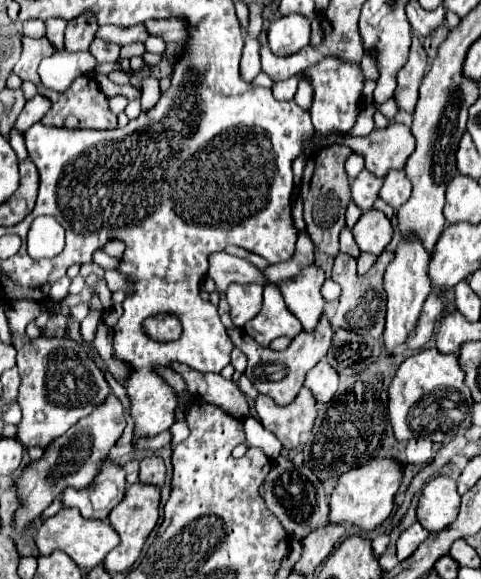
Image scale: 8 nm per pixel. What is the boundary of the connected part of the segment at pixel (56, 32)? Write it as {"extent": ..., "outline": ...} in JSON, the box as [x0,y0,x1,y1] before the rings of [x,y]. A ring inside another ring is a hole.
{"extent":[46,19,68,51],"outline":[[[50,19],[50,21],[46,21],[46,35],[50,37],[50,41],[54,41],[58,51],[64,49],[64,29],[66,29],[66,25],[68,23],[64,19]]]}

